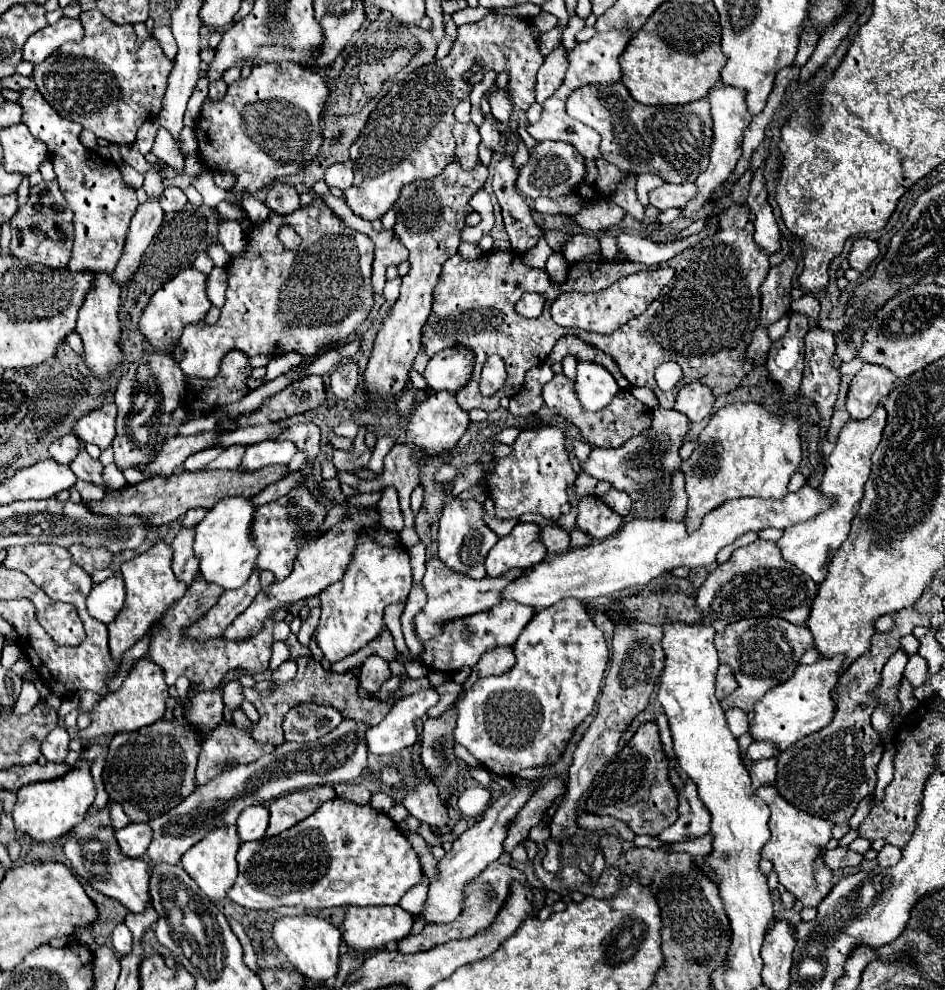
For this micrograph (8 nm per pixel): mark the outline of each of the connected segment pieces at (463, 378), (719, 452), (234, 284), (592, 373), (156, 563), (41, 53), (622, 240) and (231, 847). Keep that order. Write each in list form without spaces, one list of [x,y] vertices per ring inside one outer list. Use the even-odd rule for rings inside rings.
[[[446,348],[438,352],[426,366],[424,378],[428,382],[428,388],[434,392],[448,390],[448,392],[458,392],[472,374],[474,368],[474,352],[466,348]]]
[[[754,400],[744,404],[734,402],[726,408],[720,408],[696,438],[692,456],[682,462],[688,492],[688,510],[684,518],[688,522],[688,528],[696,530],[704,514],[728,498],[786,496],[790,474],[796,472],[800,460],[802,440],[798,414],[776,416]]]
[[[316,196],[312,204],[300,206],[292,214],[276,214],[272,212],[262,226],[252,226],[246,232],[246,254],[244,258],[232,258],[226,266],[228,270],[228,290],[226,304],[222,306],[222,314],[216,324],[196,322],[188,324],[180,336],[180,346],[186,350],[180,362],[180,368],[186,376],[212,378],[218,374],[220,360],[232,348],[242,350],[250,356],[268,354],[280,356],[286,352],[300,352],[304,356],[314,354],[318,348],[344,340],[348,334],[356,330],[356,326],[368,316],[374,294],[370,284],[372,260],[374,260],[374,242],[352,228],[348,228],[330,208],[328,204]],[[290,224],[300,236],[302,246],[294,252],[284,250],[278,240],[278,226]]]
[[[580,362],[574,380],[574,390],[578,394],[580,404],[586,410],[594,412],[606,408],[620,388],[604,366],[592,362]]]
[[[156,542],[144,554],[122,564],[122,578],[124,578],[128,596],[126,596],[124,608],[120,610],[118,618],[112,624],[108,624],[110,652],[114,654],[116,662],[120,662],[122,654],[134,642],[138,642],[148,632],[148,628],[162,616],[162,612],[168,606],[172,606],[178,598],[182,598],[182,594],[186,592],[186,586],[178,578],[174,578],[170,558],[172,558],[172,548],[166,542]]]
[[[62,16],[56,24],[48,24],[44,30],[38,30],[36,34],[32,34],[26,40],[22,58],[28,60],[28,62],[32,62],[32,64],[38,64],[50,52],[58,50],[58,46],[62,46],[62,42],[82,40],[82,34],[84,34],[84,30],[82,30],[80,20]]]
[[[622,232],[616,236],[618,254],[624,254],[628,260],[642,262],[646,266],[658,266],[660,262],[674,258],[678,252],[694,246],[698,238],[702,238],[700,232],[692,234],[688,238],[676,240],[676,242],[658,244],[658,242],[652,242],[650,238],[640,238],[640,236],[634,236],[628,232]]]
[[[224,826],[206,834],[206,838],[202,838],[182,856],[182,868],[212,902],[226,898],[228,890],[234,886],[234,880],[238,874],[238,866],[236,866],[238,848],[240,848],[240,838],[236,832],[236,826]]]

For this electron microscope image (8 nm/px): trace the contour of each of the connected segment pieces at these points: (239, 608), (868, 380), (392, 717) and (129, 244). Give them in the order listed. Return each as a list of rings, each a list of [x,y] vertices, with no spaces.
[[[254,568],[248,582],[242,588],[226,590],[220,596],[220,602],[212,610],[208,610],[206,616],[188,630],[188,634],[194,638],[200,638],[200,640],[222,634],[234,622],[234,618],[240,616],[254,602],[256,594],[260,592],[260,582],[258,582],[260,574],[258,572],[260,570]]]
[[[864,364],[862,370],[852,378],[848,398],[846,398],[846,410],[854,420],[868,418],[868,414],[874,412],[874,408],[890,394],[894,388],[896,376],[880,364]]]
[[[434,688],[414,692],[404,700],[396,702],[380,724],[368,728],[366,732],[368,750],[374,754],[396,754],[412,746],[414,736],[418,736],[414,720],[424,718],[424,714],[436,702],[438,692]]]
[[[148,198],[144,204],[138,204],[130,230],[128,230],[128,240],[126,240],[126,250],[122,252],[122,262],[118,262],[118,270],[114,270],[112,274],[112,278],[118,284],[130,280],[134,270],[138,270],[140,258],[144,250],[150,246],[158,226],[162,224],[162,218],[164,218],[164,210],[158,198]]]

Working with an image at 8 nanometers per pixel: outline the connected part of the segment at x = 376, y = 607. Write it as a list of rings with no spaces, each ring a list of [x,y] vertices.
[[[362,534],[356,554],[344,574],[344,578],[320,594],[320,622],[314,630],[318,648],[332,664],[364,648],[384,628],[384,608],[392,602],[406,600],[410,594],[410,562],[404,546],[380,546]]]

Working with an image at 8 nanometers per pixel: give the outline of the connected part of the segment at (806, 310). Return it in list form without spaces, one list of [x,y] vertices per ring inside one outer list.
[[[804,294],[802,298],[792,300],[792,302],[790,302],[790,308],[792,308],[794,312],[802,312],[802,314],[806,314],[812,322],[818,320],[820,304],[818,304],[818,300],[816,300],[812,294]]]

